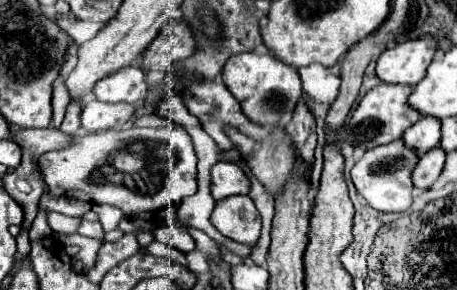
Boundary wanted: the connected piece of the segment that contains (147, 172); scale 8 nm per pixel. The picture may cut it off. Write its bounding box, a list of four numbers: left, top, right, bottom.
[39,123,197,217]

